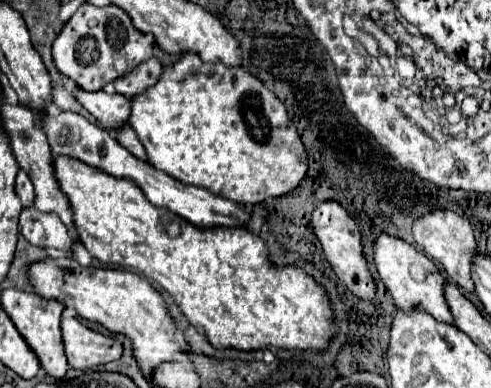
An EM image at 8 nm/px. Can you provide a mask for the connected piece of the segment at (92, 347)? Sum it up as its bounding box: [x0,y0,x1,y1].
[61,317,123,369]

